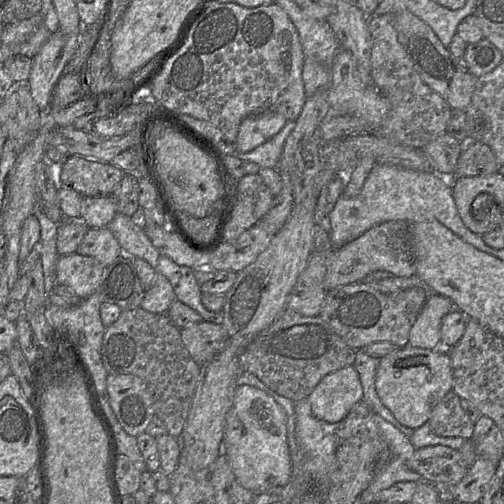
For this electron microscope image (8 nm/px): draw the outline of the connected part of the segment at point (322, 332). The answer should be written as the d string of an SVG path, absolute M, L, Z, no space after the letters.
M285 309L247 346L240 356L240 364L244 371L254 374L277 394L297 402L308 397L327 374L353 365L355 357L356 351L350 348L319 315L307 317L294 310Z

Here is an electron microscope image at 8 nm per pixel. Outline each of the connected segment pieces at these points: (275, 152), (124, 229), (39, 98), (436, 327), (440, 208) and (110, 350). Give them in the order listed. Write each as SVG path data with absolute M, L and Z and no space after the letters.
M287 121L275 136L250 152L243 153L237 151L235 144L235 154L231 156L236 156L243 162L254 162L260 167L277 169L285 141L293 131L295 125L295 121Z
M116 213L106 228L113 233L123 253L143 259L156 268L160 253L152 245L137 217Z
M60 30L52 33L32 58L28 78L31 95L42 112L52 100L55 85L78 47L78 35L65 35Z
M434 294L428 297L410 329L408 345L428 350L438 349L442 321L454 308L454 303L446 296Z
M376 163L366 178L360 194L352 198L346 198L341 194L329 213L331 224L329 238L332 247L341 248L382 222L403 220L411 224L427 219L437 219L476 249L495 255L481 242L480 235L473 233L465 226L457 210L452 188L446 186L436 173L439 172L422 172Z
M140 307L122 310L119 318L106 327L100 353L108 374L132 374L144 381L152 396L155 415L165 423L170 436L179 438L193 399L200 365L190 356L182 342L180 329L172 323L169 317L166 314L150 313Z

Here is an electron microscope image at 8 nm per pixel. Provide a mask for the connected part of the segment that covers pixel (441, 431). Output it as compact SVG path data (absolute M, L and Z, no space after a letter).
M451 390L433 407L428 423L436 435L472 439L475 424L461 407L460 400Z

